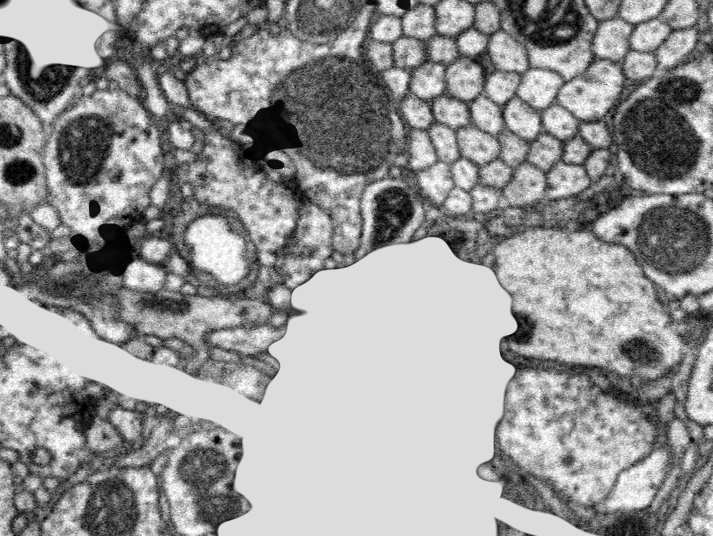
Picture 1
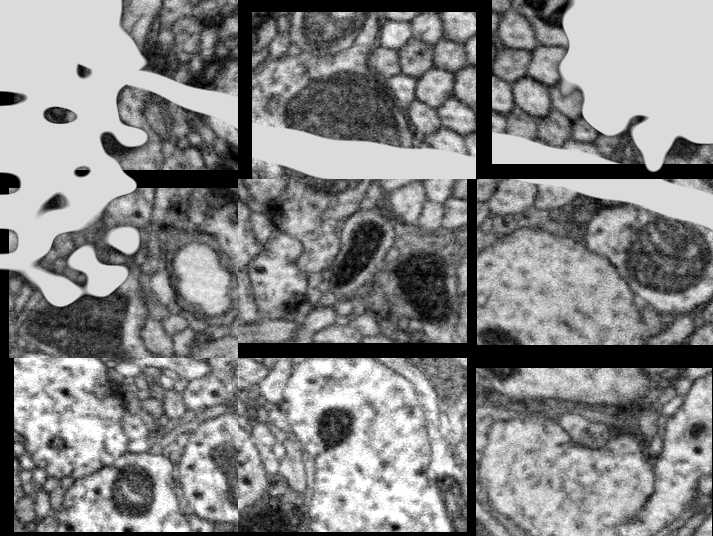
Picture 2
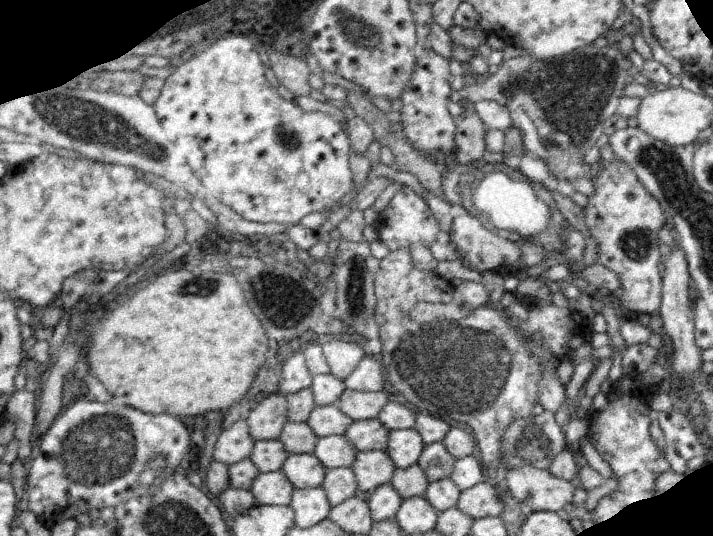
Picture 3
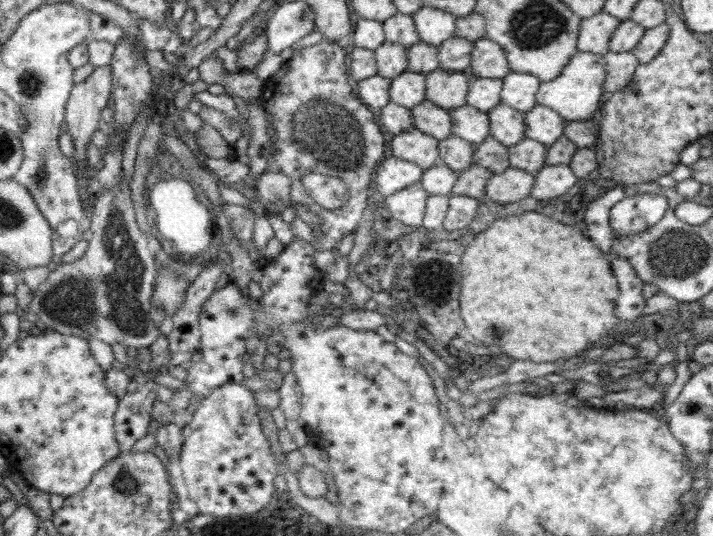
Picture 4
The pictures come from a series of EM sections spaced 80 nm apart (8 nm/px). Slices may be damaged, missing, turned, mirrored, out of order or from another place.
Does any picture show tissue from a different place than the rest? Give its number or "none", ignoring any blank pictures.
none

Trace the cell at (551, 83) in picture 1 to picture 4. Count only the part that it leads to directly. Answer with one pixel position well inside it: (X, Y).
(520, 91)

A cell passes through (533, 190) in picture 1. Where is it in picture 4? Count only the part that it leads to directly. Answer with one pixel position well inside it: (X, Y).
(514, 185)

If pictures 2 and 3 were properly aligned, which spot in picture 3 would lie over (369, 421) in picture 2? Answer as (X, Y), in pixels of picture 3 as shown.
(259, 164)

